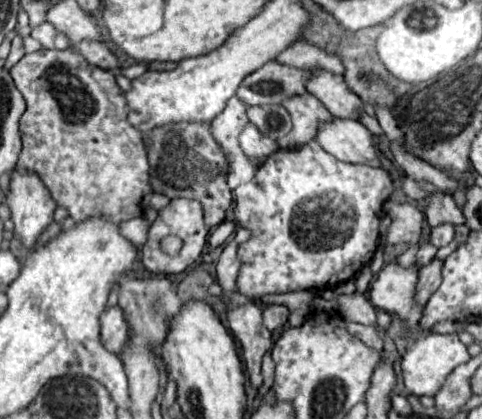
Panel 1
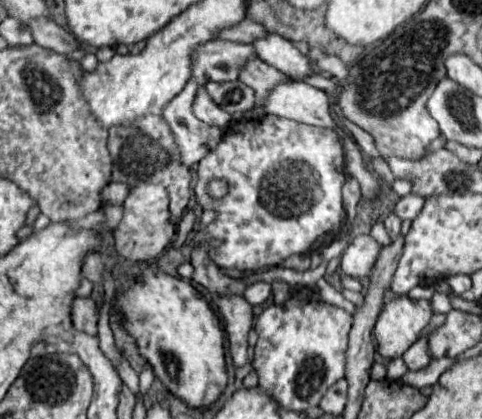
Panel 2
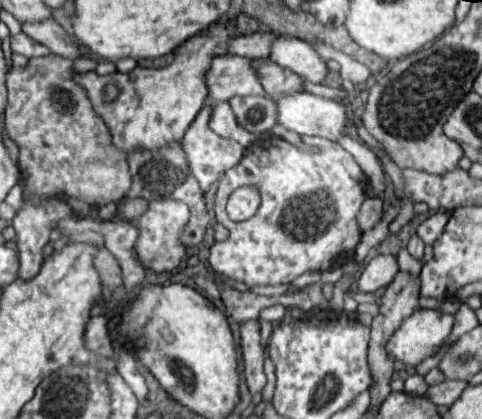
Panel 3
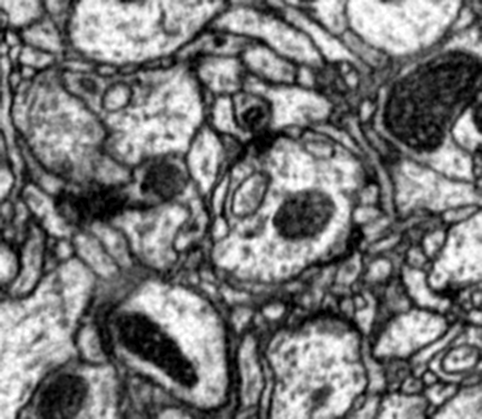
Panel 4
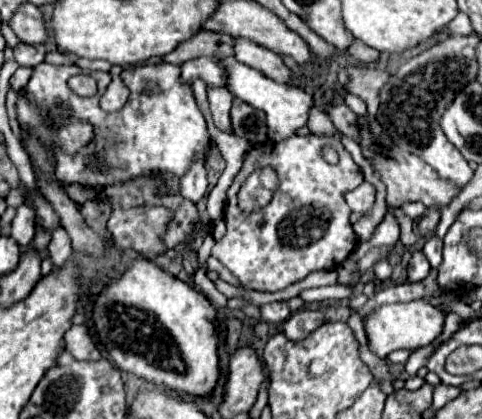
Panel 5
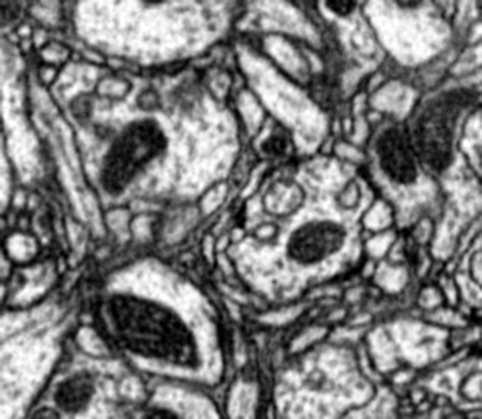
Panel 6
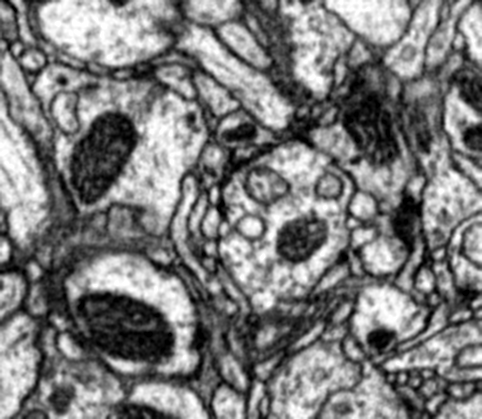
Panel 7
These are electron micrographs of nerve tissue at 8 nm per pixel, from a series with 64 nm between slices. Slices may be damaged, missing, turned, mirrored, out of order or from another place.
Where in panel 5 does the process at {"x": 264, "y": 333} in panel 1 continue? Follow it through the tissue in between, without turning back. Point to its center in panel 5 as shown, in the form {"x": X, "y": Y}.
{"x": 246, "y": 379}

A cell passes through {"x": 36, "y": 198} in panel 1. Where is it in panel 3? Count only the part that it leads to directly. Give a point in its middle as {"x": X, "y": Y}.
{"x": 33, "y": 224}

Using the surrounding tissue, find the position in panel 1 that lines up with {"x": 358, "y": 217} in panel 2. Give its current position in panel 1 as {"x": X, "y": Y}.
{"x": 389, "y": 252}

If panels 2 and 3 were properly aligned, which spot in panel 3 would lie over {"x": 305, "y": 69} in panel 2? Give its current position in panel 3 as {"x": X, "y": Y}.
{"x": 329, "y": 82}

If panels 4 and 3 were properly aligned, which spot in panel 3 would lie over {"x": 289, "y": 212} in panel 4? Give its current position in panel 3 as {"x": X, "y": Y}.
{"x": 292, "y": 219}

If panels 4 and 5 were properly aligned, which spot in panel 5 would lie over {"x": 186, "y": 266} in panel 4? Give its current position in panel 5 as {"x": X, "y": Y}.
{"x": 185, "y": 262}

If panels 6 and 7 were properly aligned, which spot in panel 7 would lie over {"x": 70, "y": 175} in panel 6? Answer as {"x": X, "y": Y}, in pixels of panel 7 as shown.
{"x": 50, "y": 176}

